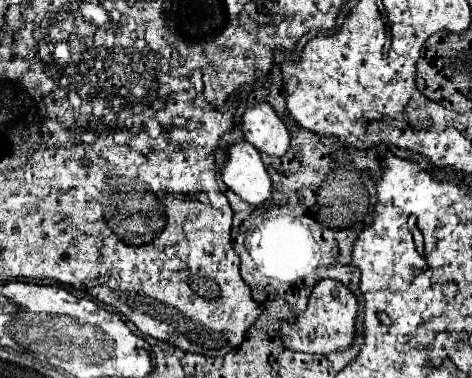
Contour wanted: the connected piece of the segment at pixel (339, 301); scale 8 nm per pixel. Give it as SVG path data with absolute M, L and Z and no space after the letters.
M322 280L314 286L308 308L294 320L282 320L280 340L284 348L308 354L328 354L334 350L346 350L354 338L358 302L354 294L338 280Z

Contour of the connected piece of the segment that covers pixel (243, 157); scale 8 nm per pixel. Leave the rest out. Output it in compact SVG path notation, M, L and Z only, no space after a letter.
M246 140L228 148L220 176L234 194L252 206L260 206L270 198L272 180L260 160L260 152Z

